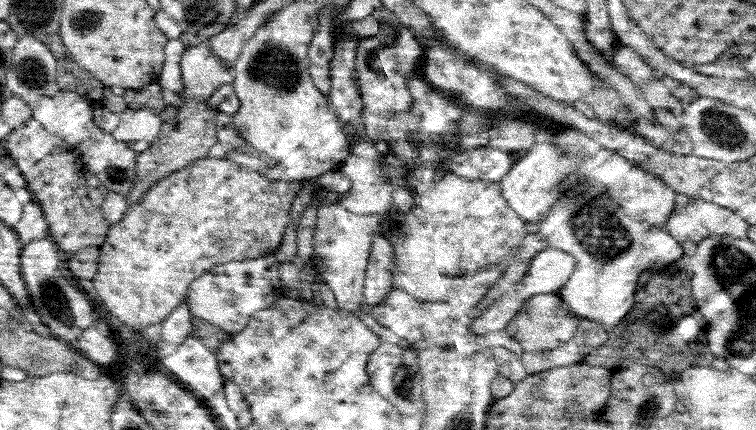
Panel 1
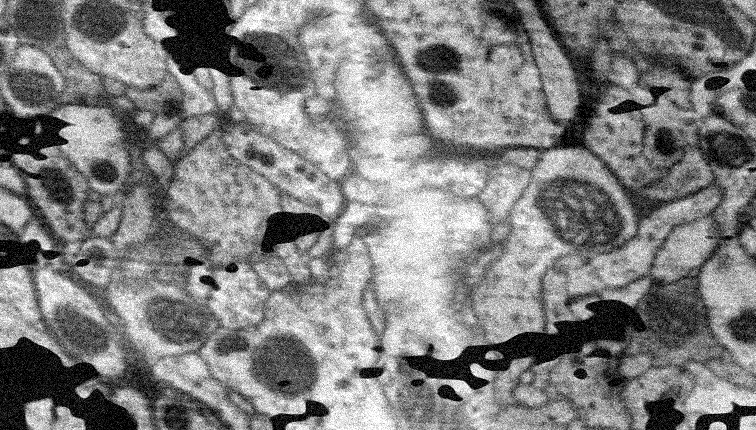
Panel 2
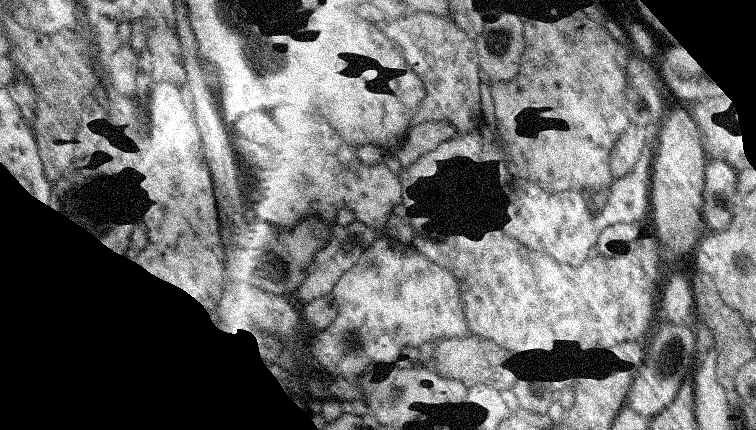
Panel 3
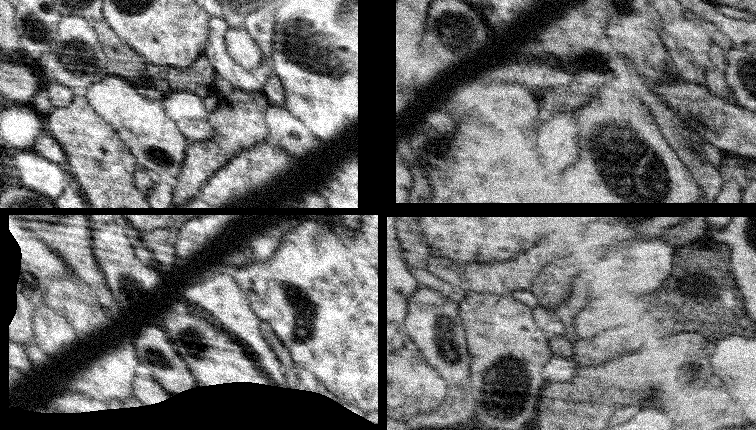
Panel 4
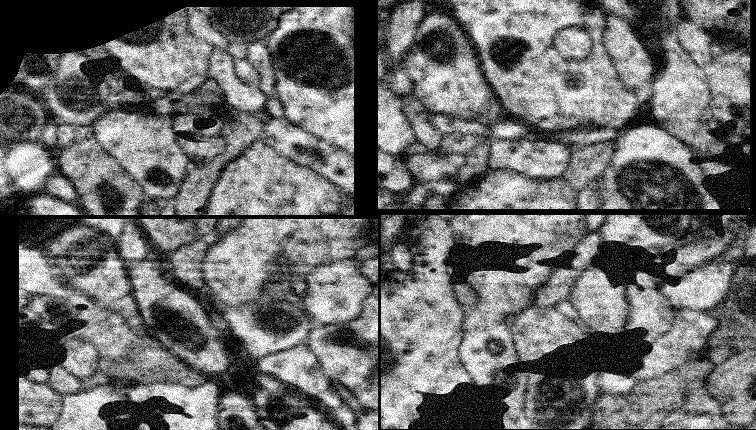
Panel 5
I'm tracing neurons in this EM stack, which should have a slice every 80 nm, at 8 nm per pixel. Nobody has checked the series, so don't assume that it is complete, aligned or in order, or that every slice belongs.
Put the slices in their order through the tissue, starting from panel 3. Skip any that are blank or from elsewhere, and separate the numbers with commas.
3, 1, 4, 5, 2

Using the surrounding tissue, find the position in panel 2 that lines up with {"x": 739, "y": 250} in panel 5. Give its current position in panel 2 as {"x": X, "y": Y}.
{"x": 649, "y": 268}

